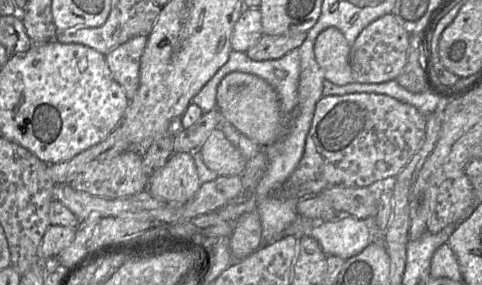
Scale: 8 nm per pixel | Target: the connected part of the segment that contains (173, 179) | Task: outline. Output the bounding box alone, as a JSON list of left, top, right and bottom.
[149,152,201,204]

